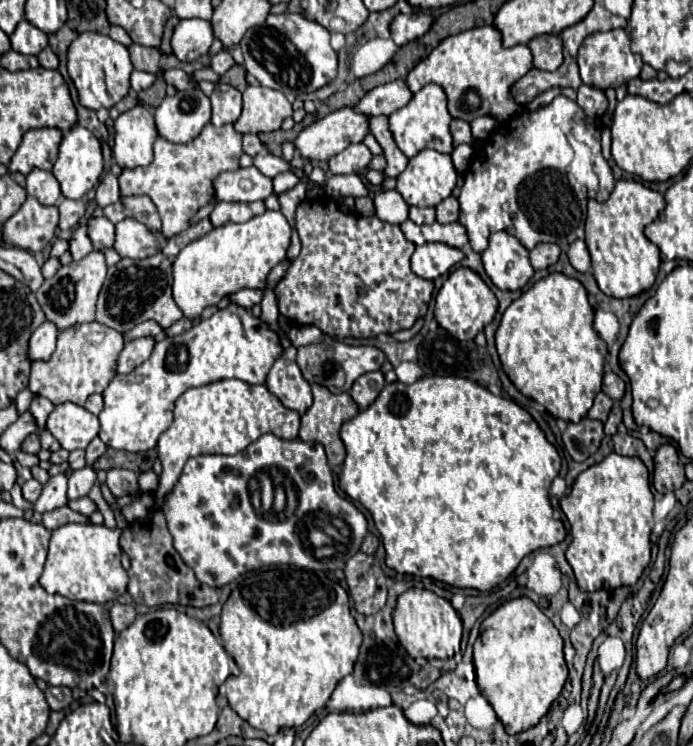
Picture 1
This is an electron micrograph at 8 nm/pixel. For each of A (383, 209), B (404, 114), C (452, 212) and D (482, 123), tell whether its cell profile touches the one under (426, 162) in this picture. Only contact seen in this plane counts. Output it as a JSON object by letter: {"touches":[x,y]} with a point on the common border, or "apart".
{"A":{"touches":[402,197]},"B":{"touches":[431,149]},"C":{"touches":[442,199]},"D":"apart"}

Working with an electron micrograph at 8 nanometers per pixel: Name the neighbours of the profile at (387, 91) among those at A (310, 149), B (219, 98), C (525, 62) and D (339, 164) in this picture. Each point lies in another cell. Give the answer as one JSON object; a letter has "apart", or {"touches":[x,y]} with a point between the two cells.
{"A":{"touches":[359,113]},"B":"apart","C":{"touches":[407,86]},"D":"apart"}

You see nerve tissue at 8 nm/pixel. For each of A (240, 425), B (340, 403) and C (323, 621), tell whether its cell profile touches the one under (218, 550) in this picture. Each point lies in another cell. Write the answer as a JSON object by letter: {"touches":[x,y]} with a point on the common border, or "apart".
{"A":{"touches":[223,454]},"B":{"touches":[324,450]},"C":{"touches":[283,564]}}

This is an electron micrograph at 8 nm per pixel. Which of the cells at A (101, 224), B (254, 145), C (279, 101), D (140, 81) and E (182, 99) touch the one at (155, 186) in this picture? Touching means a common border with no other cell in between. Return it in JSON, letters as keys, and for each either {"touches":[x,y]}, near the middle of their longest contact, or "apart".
{"A":"apart","B":{"touches":[242,143]},"C":{"touches":[237,130]},"D":"apart","E":{"touches":[183,143]}}

